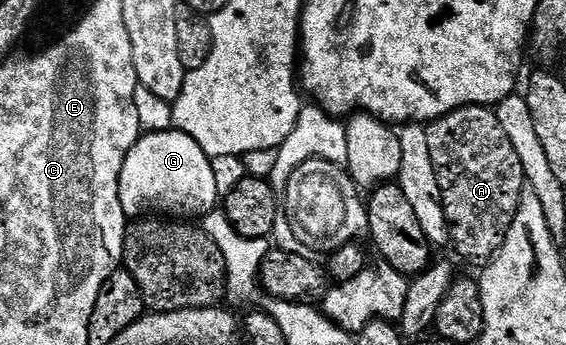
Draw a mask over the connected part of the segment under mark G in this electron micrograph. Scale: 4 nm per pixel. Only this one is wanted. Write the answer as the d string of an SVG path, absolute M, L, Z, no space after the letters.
M167 129L157 134L145 133L132 145L132 151L122 164L120 203L125 215L175 216L180 220L196 220L199 214L208 214L215 206L217 209L221 190L216 183L213 159L181 130Z

